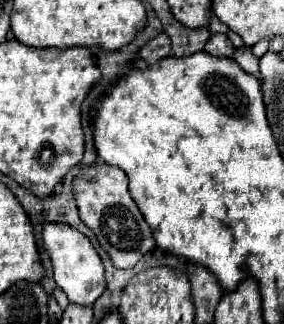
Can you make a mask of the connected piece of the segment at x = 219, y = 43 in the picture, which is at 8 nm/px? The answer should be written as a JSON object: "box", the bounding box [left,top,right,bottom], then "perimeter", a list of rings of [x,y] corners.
{"box":[206,35,234,57],"perimeter":[[[212,35],[210,41],[206,43],[206,51],[214,57],[232,57],[234,55],[234,45],[226,35]]]}

